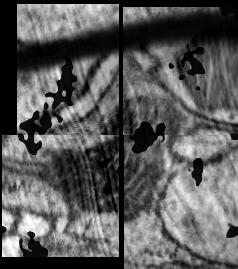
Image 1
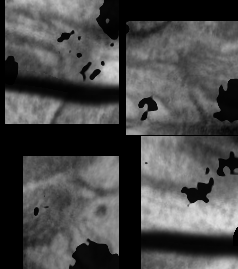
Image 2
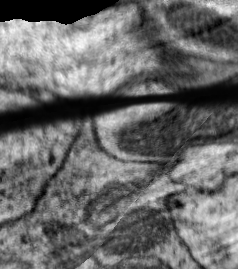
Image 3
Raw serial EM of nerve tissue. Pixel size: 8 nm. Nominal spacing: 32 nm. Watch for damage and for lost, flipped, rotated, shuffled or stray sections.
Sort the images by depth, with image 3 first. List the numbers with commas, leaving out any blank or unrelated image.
3, 2, 1

